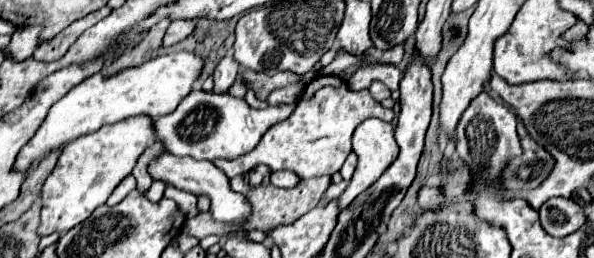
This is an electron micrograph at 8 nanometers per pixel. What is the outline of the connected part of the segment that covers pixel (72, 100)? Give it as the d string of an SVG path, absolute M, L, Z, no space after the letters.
M178 51L178 53L168 53L150 59L140 67L124 69L108 79L100 73L92 75L80 85L72 87L66 97L62 97L58 103L50 107L36 135L20 151L16 159L16 167L30 169L40 161L40 157L48 155L52 149L58 149L80 135L98 131L104 125L118 123L120 119L128 119L136 115L148 115L156 119L172 113L178 107L178 103L192 91L192 85L198 81L202 67L204 67L204 59L200 55Z

